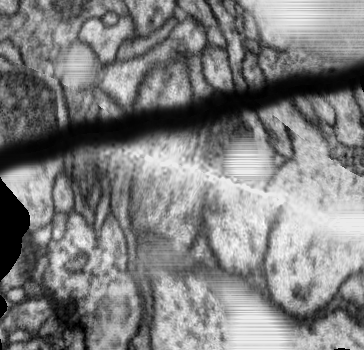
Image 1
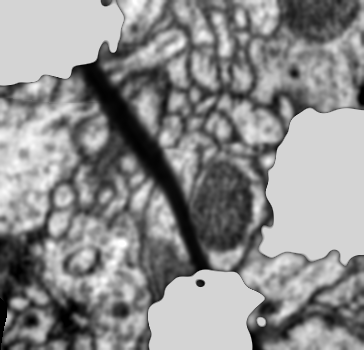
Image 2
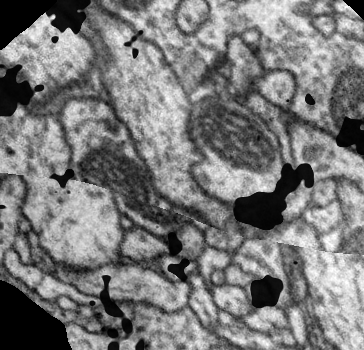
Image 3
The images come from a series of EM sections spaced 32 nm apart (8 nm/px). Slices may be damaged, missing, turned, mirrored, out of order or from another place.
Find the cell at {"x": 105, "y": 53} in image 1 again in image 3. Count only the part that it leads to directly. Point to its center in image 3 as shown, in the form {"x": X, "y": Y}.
{"x": 321, "y": 219}

